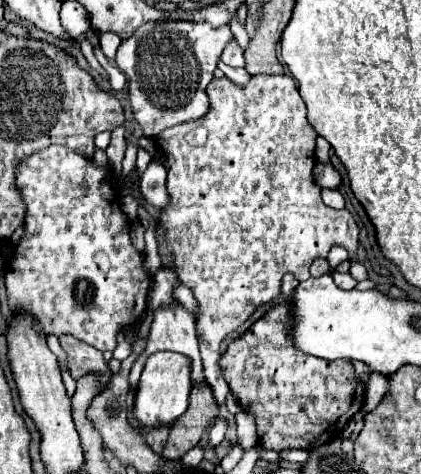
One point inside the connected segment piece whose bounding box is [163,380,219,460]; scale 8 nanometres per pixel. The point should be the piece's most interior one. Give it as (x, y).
(186, 432)

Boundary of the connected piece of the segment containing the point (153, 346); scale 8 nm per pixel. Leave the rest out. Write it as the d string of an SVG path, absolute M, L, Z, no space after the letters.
M173 300L169 306L161 306L159 310L155 310L155 318L151 324L151 334L149 334L149 342L147 342L147 352L139 356L132 366L129 374L129 384L134 392L138 388L139 378L143 371L145 362L151 354L155 354L155 350L175 350L181 354L187 354L193 360L191 366L191 378L193 380L203 380L203 366L201 366L201 358L199 358L199 346L197 346L197 334L195 334L195 320L193 314L187 312L177 300Z

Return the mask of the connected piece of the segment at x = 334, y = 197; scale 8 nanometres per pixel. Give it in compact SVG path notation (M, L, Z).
M323 190L323 202L329 206L329 208L337 208L337 210L341 210L343 206L345 206L345 200L343 200L343 196L337 192L337 190Z

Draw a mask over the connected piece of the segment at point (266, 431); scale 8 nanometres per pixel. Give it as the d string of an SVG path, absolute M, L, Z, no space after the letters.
M273 306L261 320L257 320L241 338L233 340L227 352L221 356L221 368L225 382L237 396L243 410L251 410L257 418L259 444L267 450L281 452L285 448L311 450L321 446L329 438L337 436L349 422L349 418L361 410L365 398L365 386L357 380L351 362L347 360L323 360L301 352L291 342L291 310L289 306Z

